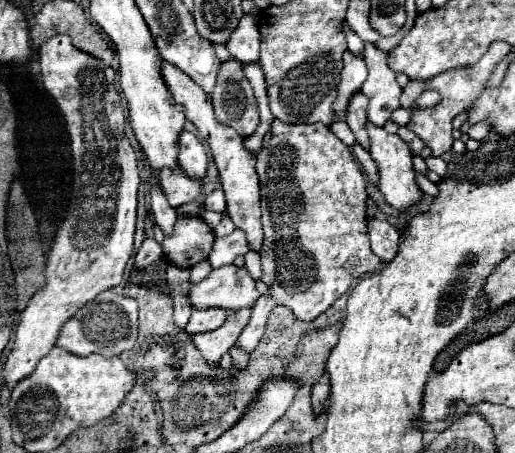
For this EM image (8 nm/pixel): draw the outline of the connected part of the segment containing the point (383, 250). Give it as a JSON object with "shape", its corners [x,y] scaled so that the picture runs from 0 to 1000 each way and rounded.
{"shape":[[[738,479],[715,483],[715,506],[711,519],[722,536],[722,554],[742,572],[742,576],[761,576],[769,554],[773,554],[773,510]]]}

